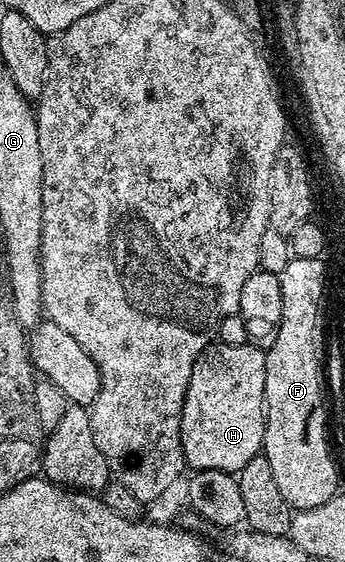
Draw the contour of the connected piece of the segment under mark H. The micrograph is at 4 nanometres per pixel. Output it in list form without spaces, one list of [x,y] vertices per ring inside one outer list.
[[[213,343],[202,351],[190,375],[190,387],[182,403],[180,442],[184,464],[189,470],[213,469],[236,475],[250,459],[264,448],[264,388],[266,387],[266,352],[256,345],[219,345]]]

